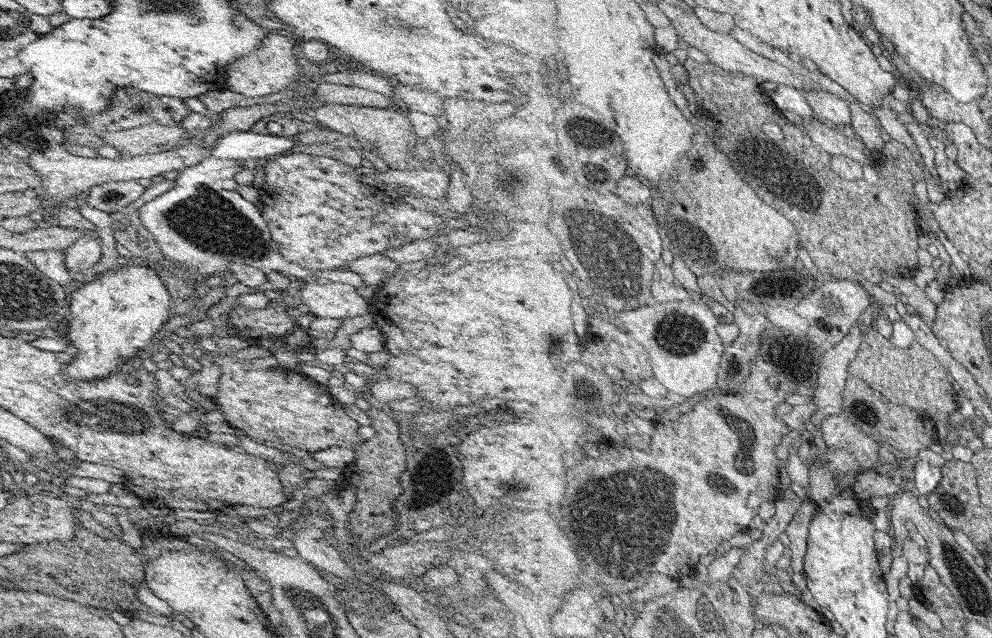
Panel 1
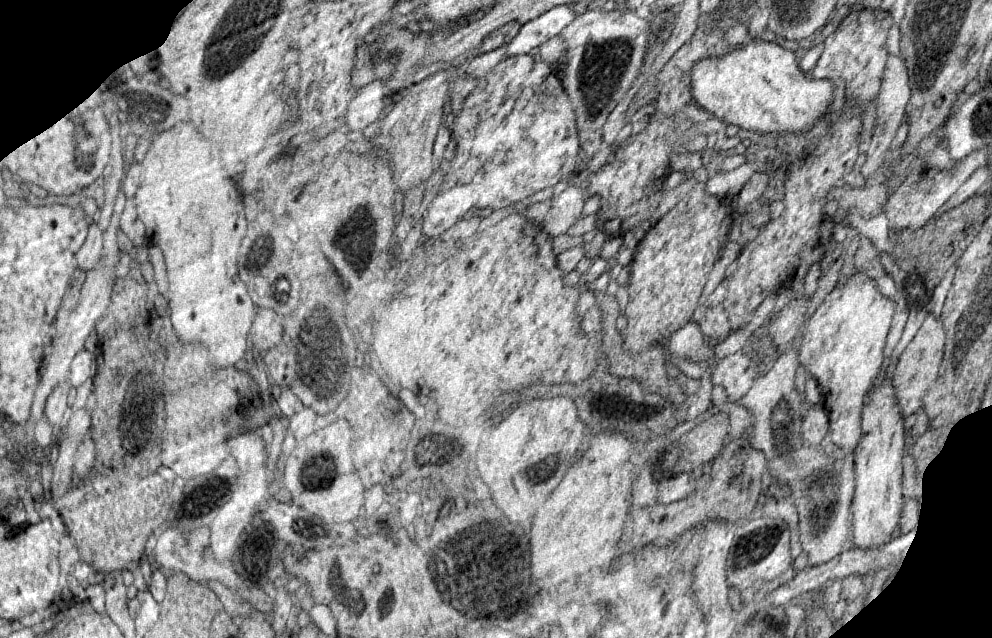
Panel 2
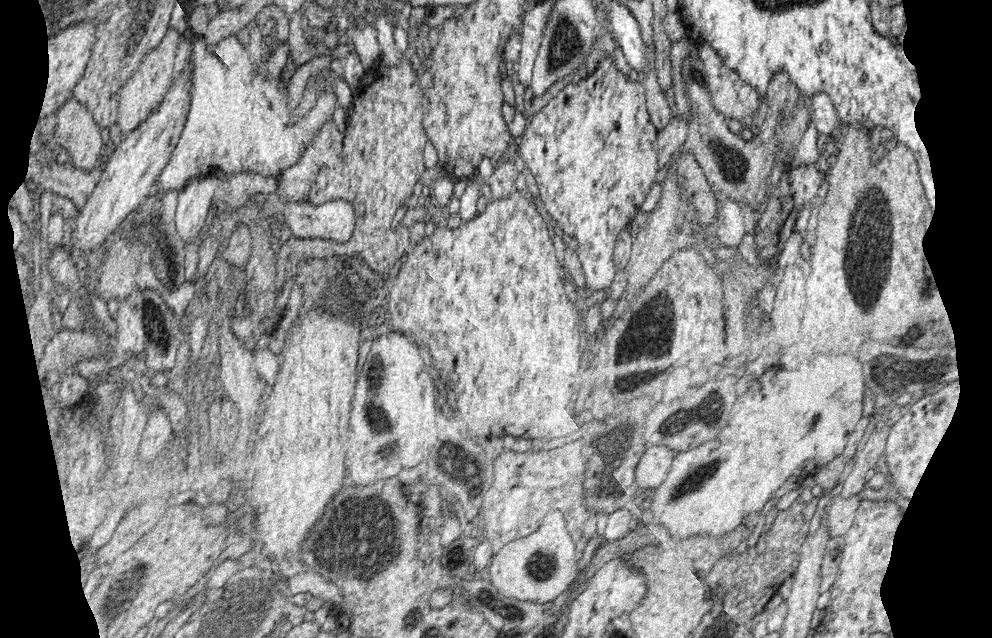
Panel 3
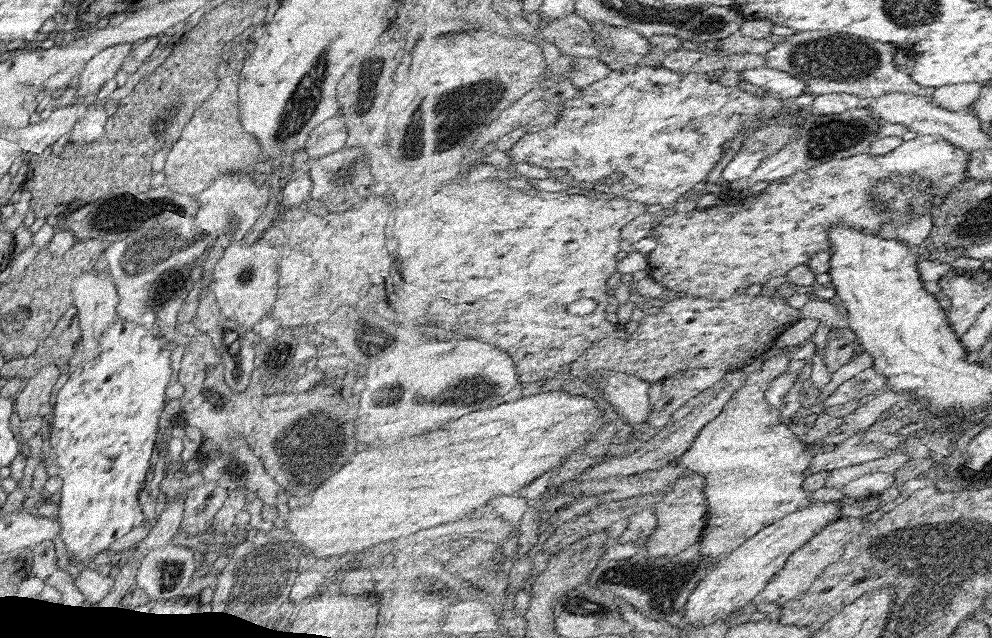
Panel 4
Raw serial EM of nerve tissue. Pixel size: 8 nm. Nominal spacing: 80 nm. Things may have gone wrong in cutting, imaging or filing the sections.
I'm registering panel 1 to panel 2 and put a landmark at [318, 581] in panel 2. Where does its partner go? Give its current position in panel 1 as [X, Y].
[759, 421]

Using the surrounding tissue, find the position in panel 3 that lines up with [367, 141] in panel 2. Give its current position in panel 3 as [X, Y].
[700, 253]

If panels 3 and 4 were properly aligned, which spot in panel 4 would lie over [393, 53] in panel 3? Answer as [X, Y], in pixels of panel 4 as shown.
[783, 311]

